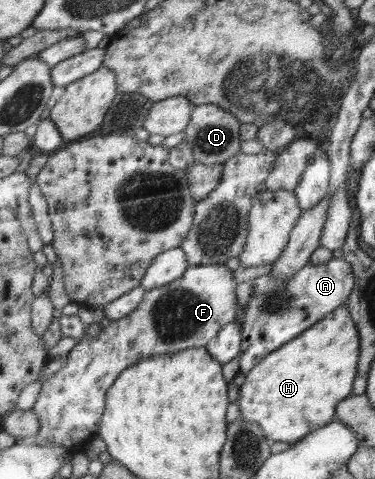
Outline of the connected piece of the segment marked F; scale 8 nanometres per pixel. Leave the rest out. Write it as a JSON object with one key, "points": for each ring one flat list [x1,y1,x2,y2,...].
{"points":[[226,264,189,266,179,279,163,287,146,291,141,303,130,315,111,321,98,336,83,336,69,351,69,359,65,365,42,383,38,398,30,409,38,415,40,428,30,440,42,446,62,445,73,454,88,451,90,440,98,436,98,424,106,406,107,390,117,376,130,365,135,365,149,356,175,354,187,349,206,347,211,338,214,338,226,323,235,320,235,316,240,313,236,309,235,314,237,287,234,273]]}

